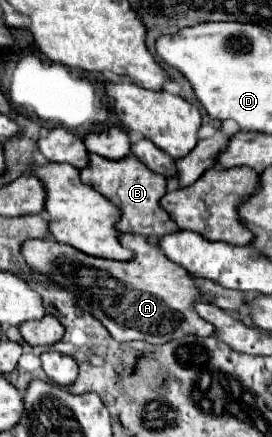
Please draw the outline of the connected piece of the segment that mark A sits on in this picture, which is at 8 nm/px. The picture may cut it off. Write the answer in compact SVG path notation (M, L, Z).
M118 232L118 240L124 248L134 252L132 260L118 262L88 256L68 244L56 242L54 238L26 240L22 244L22 256L34 272L42 272L60 288L74 294L78 290L76 306L102 322L116 342L144 340L150 344L164 344L186 334L212 336L214 326L202 320L192 308L194 298L198 298L198 288L190 284L190 274L162 256L162 252L140 234Z

